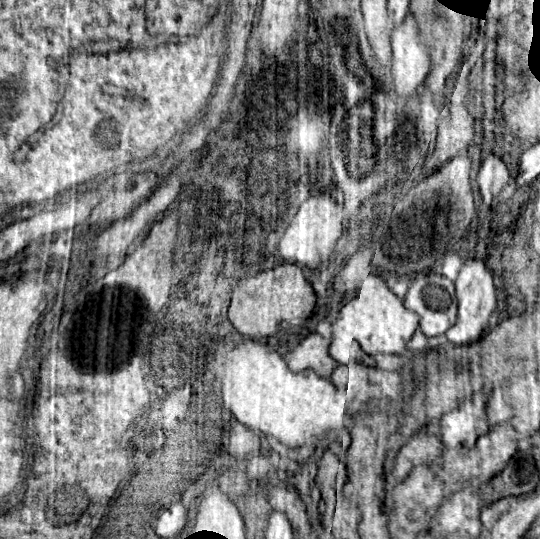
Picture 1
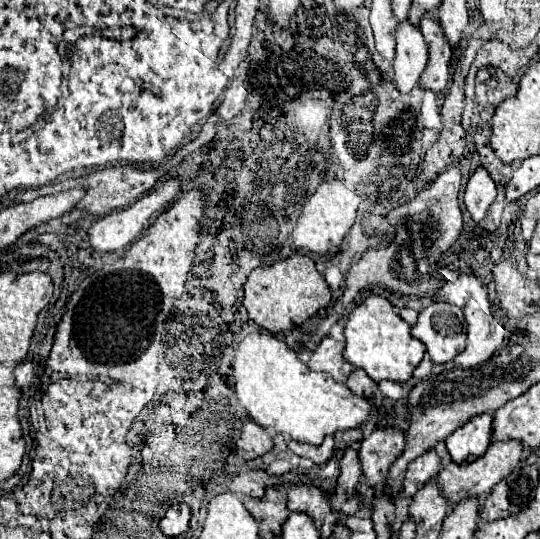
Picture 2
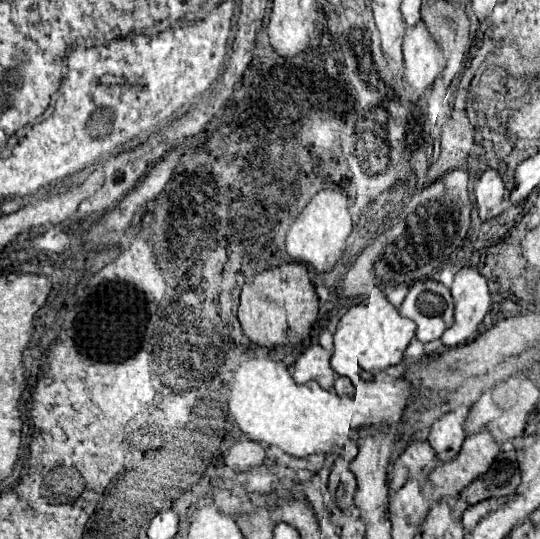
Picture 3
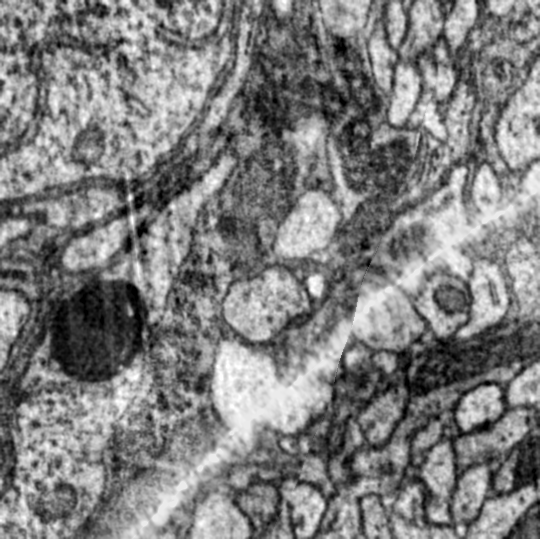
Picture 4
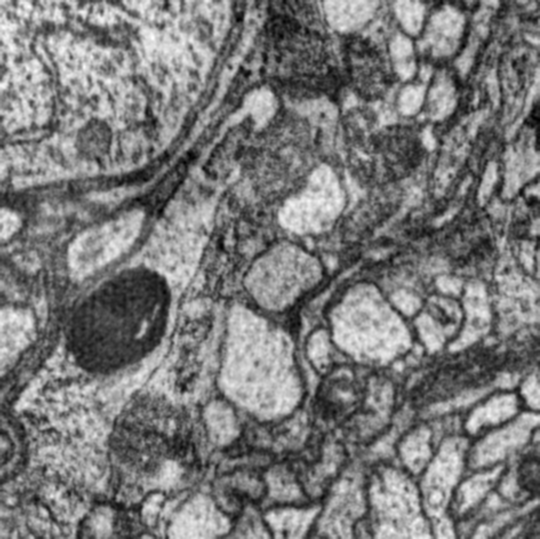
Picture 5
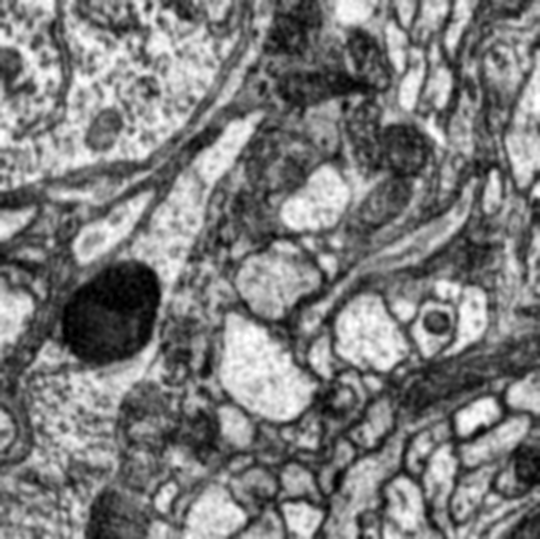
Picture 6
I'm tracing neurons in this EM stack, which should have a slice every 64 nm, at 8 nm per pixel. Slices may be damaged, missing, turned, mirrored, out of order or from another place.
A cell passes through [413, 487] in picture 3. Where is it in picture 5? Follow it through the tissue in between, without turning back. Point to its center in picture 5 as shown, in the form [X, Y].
[447, 470]

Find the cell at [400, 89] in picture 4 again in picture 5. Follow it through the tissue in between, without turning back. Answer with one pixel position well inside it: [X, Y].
[412, 98]

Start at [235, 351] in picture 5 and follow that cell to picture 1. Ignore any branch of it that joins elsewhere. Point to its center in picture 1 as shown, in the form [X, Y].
[258, 387]

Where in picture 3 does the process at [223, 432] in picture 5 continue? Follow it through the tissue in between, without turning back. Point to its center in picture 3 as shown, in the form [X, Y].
[245, 456]

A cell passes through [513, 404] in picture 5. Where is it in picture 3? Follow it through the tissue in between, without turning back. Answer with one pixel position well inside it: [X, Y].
[445, 437]

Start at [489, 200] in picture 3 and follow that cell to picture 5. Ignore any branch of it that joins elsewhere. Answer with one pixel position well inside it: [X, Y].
[490, 181]

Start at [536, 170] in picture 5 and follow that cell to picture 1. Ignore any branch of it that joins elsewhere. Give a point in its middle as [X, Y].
[528, 114]

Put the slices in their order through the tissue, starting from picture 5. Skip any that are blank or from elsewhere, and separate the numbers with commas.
5, 6, 4, 2, 1, 3

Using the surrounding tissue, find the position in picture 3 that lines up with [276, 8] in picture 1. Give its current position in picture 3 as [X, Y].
[289, 9]

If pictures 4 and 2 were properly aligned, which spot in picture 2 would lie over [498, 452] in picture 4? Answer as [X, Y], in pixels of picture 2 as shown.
[495, 478]

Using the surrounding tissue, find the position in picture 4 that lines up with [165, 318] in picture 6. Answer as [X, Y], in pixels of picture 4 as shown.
[154, 340]

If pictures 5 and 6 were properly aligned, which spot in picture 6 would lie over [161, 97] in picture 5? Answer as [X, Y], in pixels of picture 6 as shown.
[169, 96]

